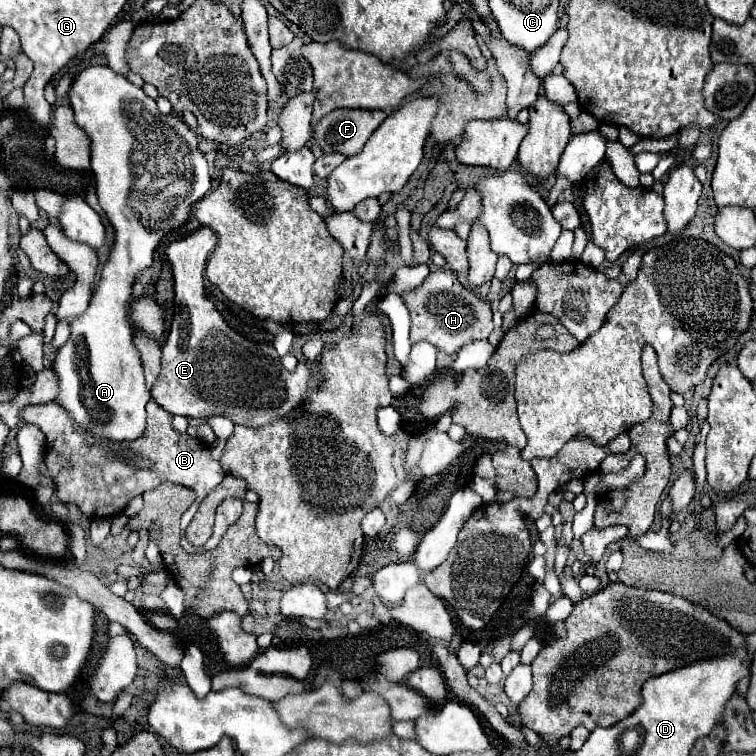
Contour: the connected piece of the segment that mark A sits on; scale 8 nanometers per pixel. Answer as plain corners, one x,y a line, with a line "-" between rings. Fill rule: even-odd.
90,65
82,69
72,79
68,99
78,125
86,133
90,133
96,195
116,231
116,239
110,259
102,269
102,279
98,289
94,291
88,311
70,323
72,335
68,343
56,351
52,363
60,385
60,395
56,403
62,405
80,427
92,431
100,439
134,441
146,429
144,405
150,401
150,391
144,385
140,355
132,343
132,285
138,279
140,271
152,265
154,249
162,241
162,237
178,229
190,217
192,205
208,193
210,173
208,163
198,149
198,137
186,127
186,123
178,115
162,115
154,99
150,99
140,87
132,85
124,75
114,73
108,65

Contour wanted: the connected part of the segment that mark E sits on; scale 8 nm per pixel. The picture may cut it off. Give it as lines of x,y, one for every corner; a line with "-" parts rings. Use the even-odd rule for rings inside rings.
200,227
188,237
172,241
164,247
164,255
174,275
174,315
170,323
170,335
162,347
162,371
152,387
152,399
172,415
196,419
206,419
210,415
226,415
234,423
246,427
264,427
288,415
304,399
306,391
320,387
320,373
306,365
306,361
298,361
296,371
286,371
272,345
254,343
226,325
222,315
216,311
214,303
208,301
204,293
204,269
208,255
214,247
216,235
208,227

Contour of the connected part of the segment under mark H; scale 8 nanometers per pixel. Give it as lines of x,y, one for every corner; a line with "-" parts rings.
448,269
432,271
420,287
404,293
402,299
412,315
410,343
428,341
434,343
434,347
438,347
440,351
454,355
464,347
464,343
488,339
488,335
492,333
490,303
480,299
472,289
466,289

